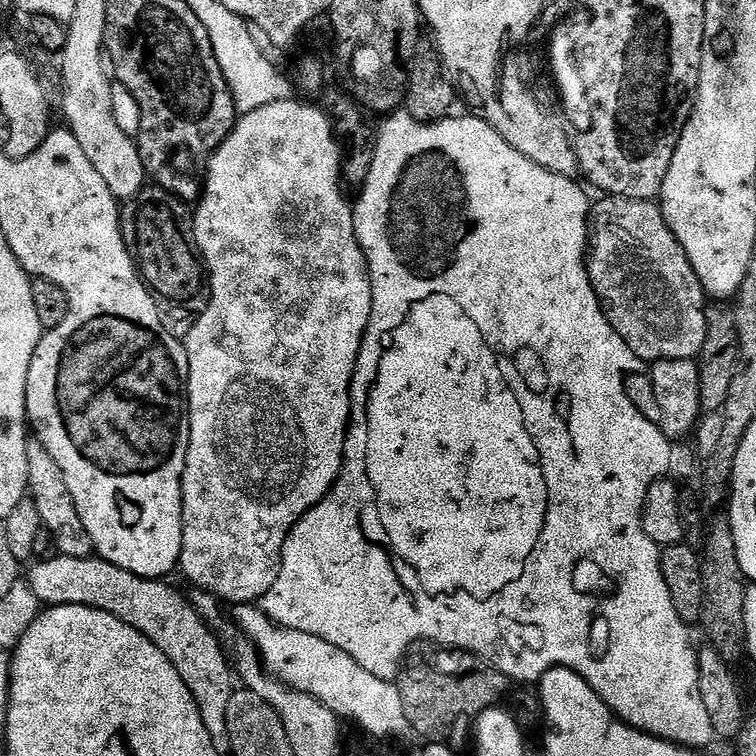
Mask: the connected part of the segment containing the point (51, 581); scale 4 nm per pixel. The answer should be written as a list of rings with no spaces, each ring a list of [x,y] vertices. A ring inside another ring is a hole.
[[[58,554],[32,566],[28,580],[26,576],[26,584],[34,590],[41,605],[73,604],[97,608],[114,614],[150,638],[150,642],[154,642],[154,646],[158,646],[158,650],[170,658],[178,674],[182,674],[182,682],[186,682],[190,694],[194,694],[202,722],[206,722],[206,730],[210,730],[210,738],[216,749],[221,754],[231,753],[226,730],[226,706],[230,706],[234,691],[234,669],[219,635],[193,610],[187,595],[175,592],[163,579],[151,580],[130,574],[130,570],[122,570],[122,566],[114,566],[96,554],[86,558]]]

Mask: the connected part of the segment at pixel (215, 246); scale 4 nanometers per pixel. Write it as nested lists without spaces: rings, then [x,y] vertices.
[[[296,98],[279,100],[273,104],[262,106],[253,112],[245,112],[237,119],[236,127],[231,134],[220,143],[220,147],[212,153],[208,161],[206,173],[206,187],[195,205],[192,216],[192,229],[196,235],[196,244],[200,248],[200,255],[204,257],[206,269],[206,284],[210,291],[207,293],[208,305],[204,313],[196,320],[196,325],[186,336],[188,349],[188,421],[190,422],[190,438],[188,439],[188,453],[186,454],[186,466],[184,467],[184,481],[182,482],[182,494],[184,495],[184,533],[182,534],[182,554],[180,555],[179,571],[184,571],[184,576],[199,591],[211,592],[217,601],[229,600],[232,606],[258,602],[274,586],[274,578],[278,578],[280,569],[280,551],[284,549],[286,538],[290,530],[315,504],[322,502],[322,498],[334,486],[334,482],[340,476],[340,467],[344,465],[344,443],[348,437],[348,425],[352,419],[352,375],[356,369],[356,359],[360,353],[360,347],[364,341],[364,329],[370,322],[372,313],[372,277],[368,275],[368,263],[364,261],[364,251],[360,249],[360,243],[356,237],[356,227],[352,221],[353,205],[348,204],[344,197],[341,175],[342,148],[332,130],[332,122],[329,113],[323,107],[311,108],[308,104],[299,104]]]

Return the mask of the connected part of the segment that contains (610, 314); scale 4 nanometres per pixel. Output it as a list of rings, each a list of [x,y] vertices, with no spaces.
[[[605,195],[591,205],[590,208],[590,251],[586,256],[588,265],[588,277],[594,286],[594,294],[600,303],[600,309],[606,314],[610,326],[618,330],[622,342],[630,346],[630,350],[639,360],[655,362],[657,360],[696,360],[700,355],[702,346],[706,342],[706,293],[702,282],[698,282],[698,274],[694,274],[694,266],[690,266],[690,258],[686,258],[686,250],[674,238],[670,226],[664,217],[664,211],[660,209],[659,203],[650,200],[635,200],[634,198],[622,198],[621,196]]]

